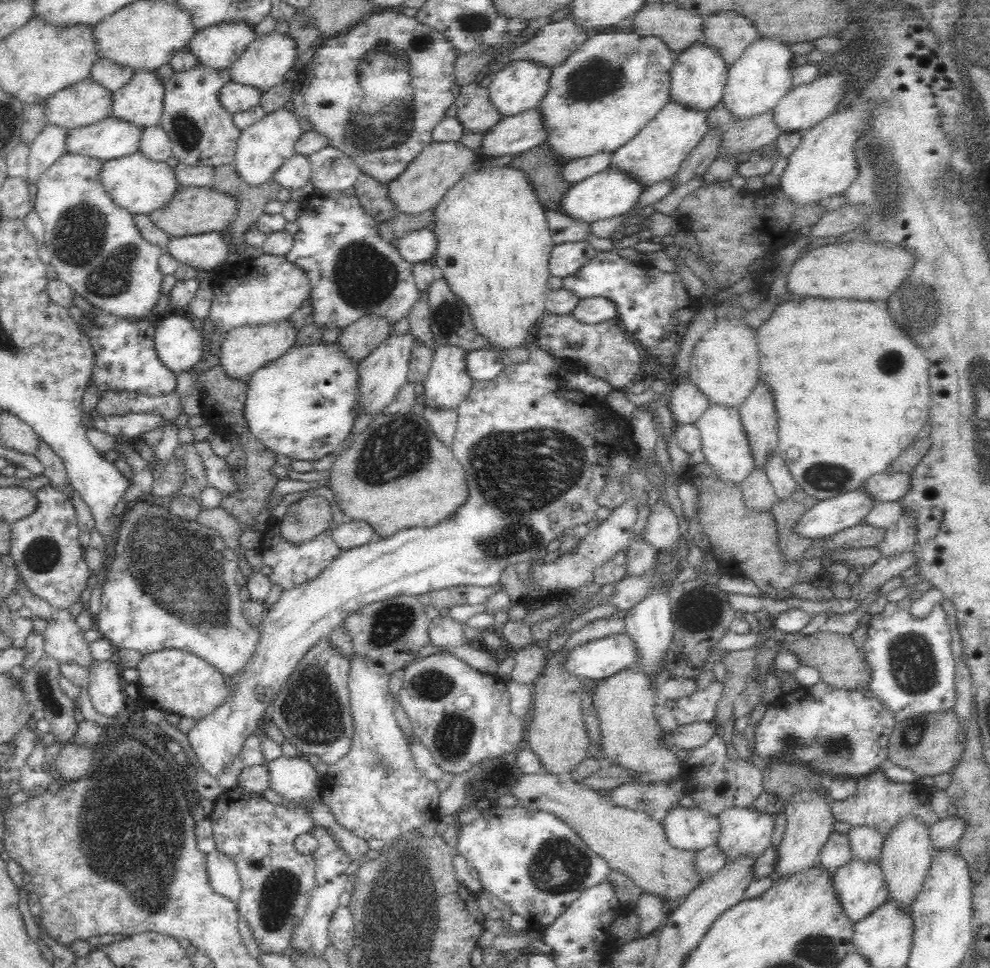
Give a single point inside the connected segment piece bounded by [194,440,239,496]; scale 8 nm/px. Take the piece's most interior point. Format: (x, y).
(219, 475)

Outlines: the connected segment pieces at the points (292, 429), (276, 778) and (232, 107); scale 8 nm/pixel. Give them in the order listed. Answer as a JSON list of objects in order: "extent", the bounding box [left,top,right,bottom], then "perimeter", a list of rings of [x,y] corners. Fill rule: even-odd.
[{"extent":[243,342,356,462],"perimeter":[[[336,342],[290,348],[245,380],[243,415],[249,431],[273,453],[290,459],[312,462],[326,454],[337,455],[350,445],[346,438],[356,419],[356,366]]]},{"extent":[267,755,320,805],"perimeter":[[[284,755],[267,761],[268,788],[286,799],[289,805],[308,802],[315,797],[320,778],[305,756],[294,758]]]},{"extent":[219,81,261,115],"perimeter":[[[230,81],[224,84],[219,91],[219,102],[230,115],[260,105],[261,97],[261,92],[258,92],[256,88]]]}]

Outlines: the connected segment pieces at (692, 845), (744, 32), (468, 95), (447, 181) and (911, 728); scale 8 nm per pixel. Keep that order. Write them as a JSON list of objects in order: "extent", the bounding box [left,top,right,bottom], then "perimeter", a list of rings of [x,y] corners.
[{"extent":[660,806,720,851],"perimeter":[[[678,806],[660,820],[666,841],[680,851],[699,851],[716,845],[720,822],[696,806]]]},{"extent":[700,10,759,68],"perimeter":[[[720,10],[704,16],[700,43],[716,49],[727,68],[732,68],[746,48],[752,46],[759,37],[759,32],[756,32],[755,25],[748,17]]]},{"extent":[453,79,501,133],"perimeter":[[[478,79],[462,87],[453,104],[457,111],[455,118],[466,133],[486,132],[501,120],[501,115],[490,103],[489,91],[478,86]]]},{"extent":[386,141,479,215],"perimeter":[[[431,141],[423,148],[406,168],[400,172],[394,180],[386,184],[389,200],[396,207],[396,212],[408,215],[419,215],[420,213],[433,210],[436,205],[441,204],[444,196],[450,188],[454,188],[460,179],[470,171],[479,155],[476,151],[468,149],[459,141],[456,142],[434,142]]]},{"extent":[887,711,966,778],"perimeter":[[[954,711],[920,715],[899,723],[888,738],[887,759],[896,766],[911,770],[918,778],[950,773],[958,764],[964,752],[966,742],[965,729],[956,719]]]}]

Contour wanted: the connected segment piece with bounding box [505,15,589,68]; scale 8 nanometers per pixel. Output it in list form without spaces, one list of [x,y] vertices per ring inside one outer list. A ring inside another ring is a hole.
[[[566,15],[558,22],[549,22],[539,28],[525,44],[507,53],[505,62],[524,60],[545,68],[554,68],[565,62],[588,37],[586,31],[580,30],[580,25],[574,23],[572,15]]]

